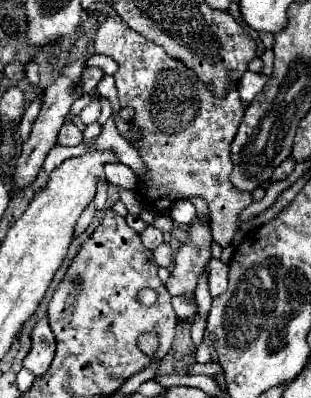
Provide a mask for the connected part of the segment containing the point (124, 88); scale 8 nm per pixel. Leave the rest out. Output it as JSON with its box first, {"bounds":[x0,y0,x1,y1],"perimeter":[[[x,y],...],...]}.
{"bounds":[92,16,252,248],"perimeter":[[[106,16],[92,44],[96,54],[110,56],[118,64],[114,78],[120,106],[134,110],[132,126],[140,132],[140,140],[132,146],[148,168],[144,176],[138,176],[136,190],[144,206],[166,212],[176,200],[202,196],[210,208],[212,238],[222,248],[230,246],[238,230],[238,216],[252,202],[252,196],[238,192],[228,178],[232,172],[230,146],[246,110],[238,86],[230,86],[226,96],[216,98],[194,70],[128,28],[118,16]]]}

